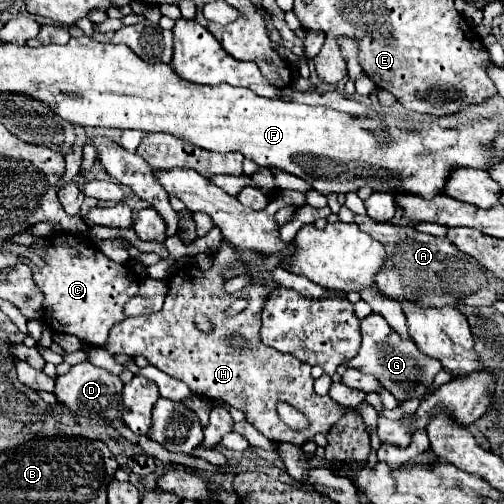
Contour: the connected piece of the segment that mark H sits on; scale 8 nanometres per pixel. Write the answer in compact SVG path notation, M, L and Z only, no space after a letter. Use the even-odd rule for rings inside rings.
M223 242L219 250L213 254L213 268L201 270L197 266L179 268L169 286L175 286L173 292L167 294L163 308L151 316L125 318L115 328L111 328L107 344L103 346L109 354L127 354L137 356L143 354L153 366L163 370L165 374L185 382L193 394L205 396L209 400L223 400L231 408L245 412L245 420L253 424L265 438L275 442L293 442L303 446L315 434L327 434L331 426L337 424L341 414L347 412L345 406L337 404L329 396L319 396L313 390L311 366L303 364L291 354L283 354L275 348L267 348L259 338L261 328L261 308L263 298L269 294L269 286L263 282L253 282L247 288L239 290L237 296L229 296L223 290L221 272L231 266L245 266L247 262L231 250L229 242ZM245 298L247 308L227 318L223 308L227 308L233 300ZM197 314L209 316L213 322L213 332L203 334L197 330L193 318ZM227 336L243 336L247 348L231 348L227 344ZM287 402L307 416L309 426L305 430L291 430L277 414L277 404Z

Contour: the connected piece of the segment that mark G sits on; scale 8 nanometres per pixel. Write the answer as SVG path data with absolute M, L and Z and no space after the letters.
M371 314L367 318L361 320L361 334L363 334L363 342L361 342L361 350L355 358L347 360L345 366L347 368L357 368L363 374L371 374L379 380L381 388L391 392L395 396L397 402L405 402L405 400L413 400L413 398L423 398L425 392L429 390L429 386L433 384L437 372L443 368L439 360L425 356L413 340L401 338L381 314Z

